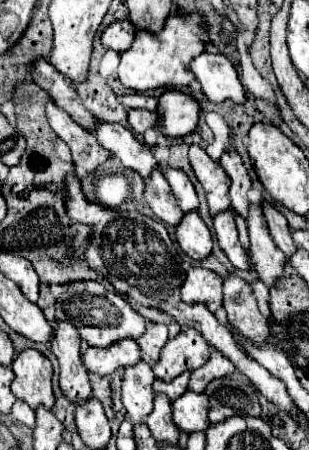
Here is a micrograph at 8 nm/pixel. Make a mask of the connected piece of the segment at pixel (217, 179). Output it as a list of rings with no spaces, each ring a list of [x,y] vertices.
[[[192,144],[188,156],[190,156],[190,164],[192,164],[192,170],[194,170],[198,182],[204,186],[208,206],[210,206],[210,214],[216,216],[218,212],[222,212],[230,206],[230,196],[228,196],[230,176],[200,146]]]

